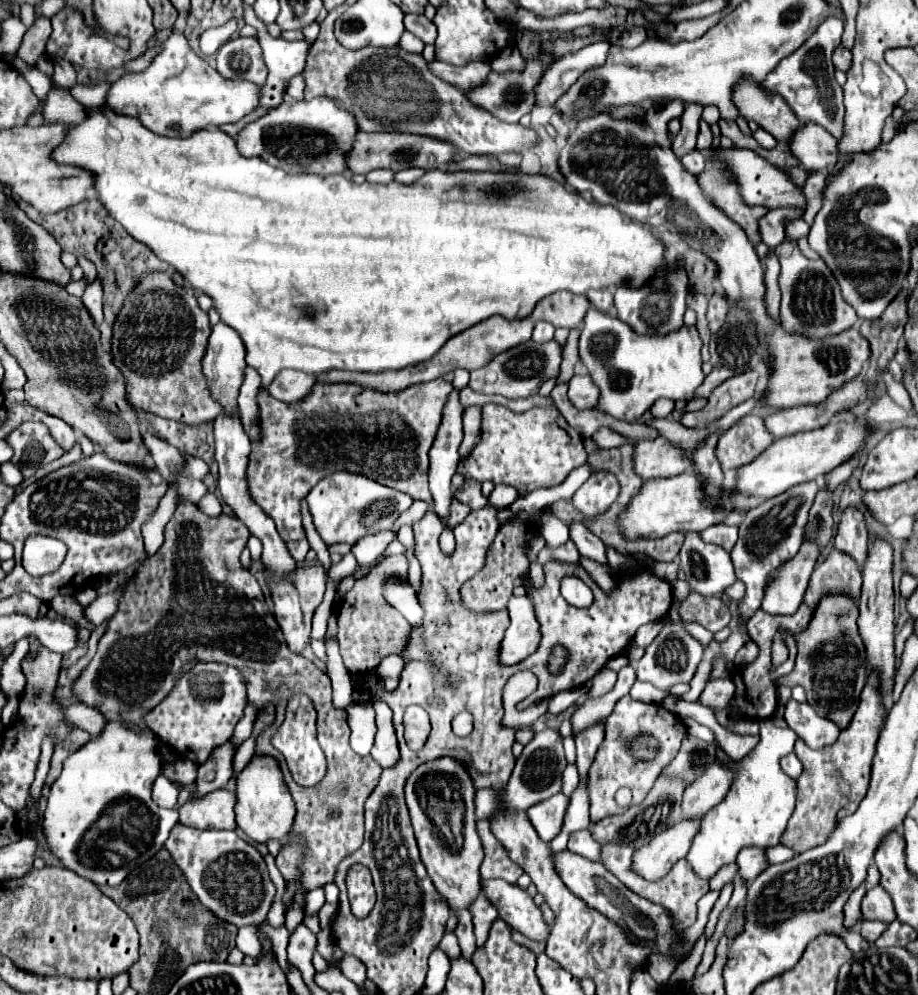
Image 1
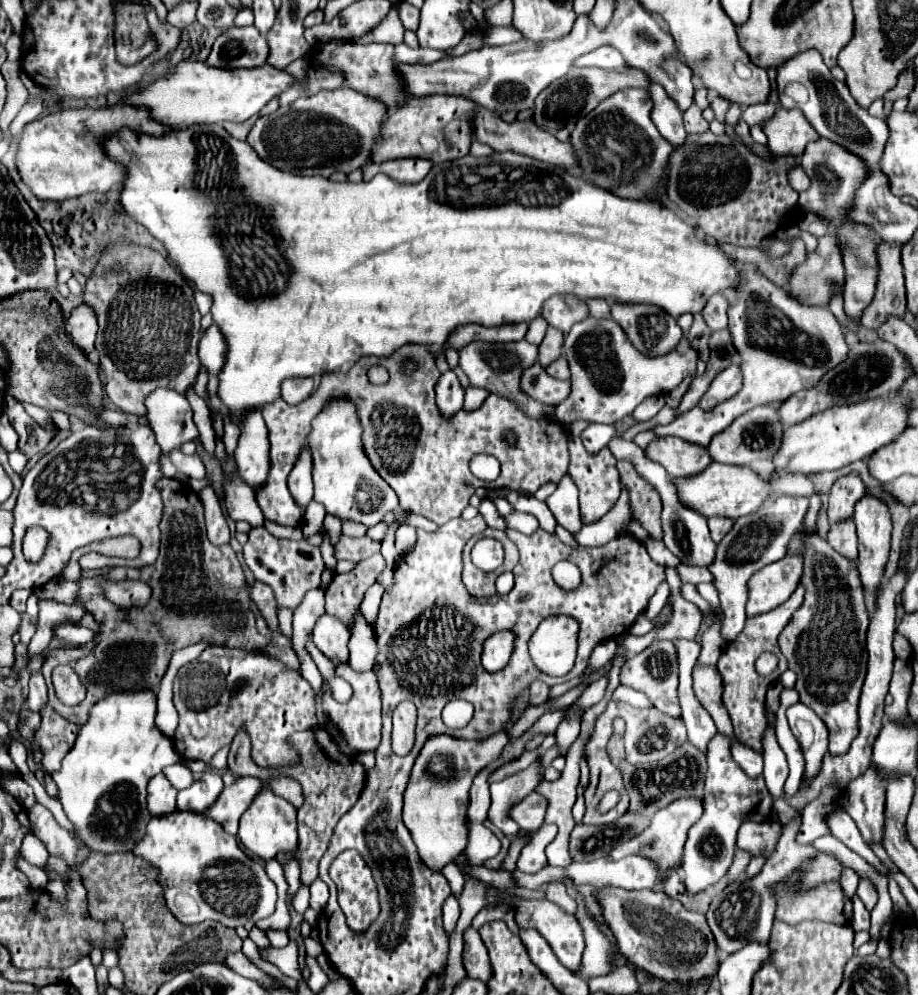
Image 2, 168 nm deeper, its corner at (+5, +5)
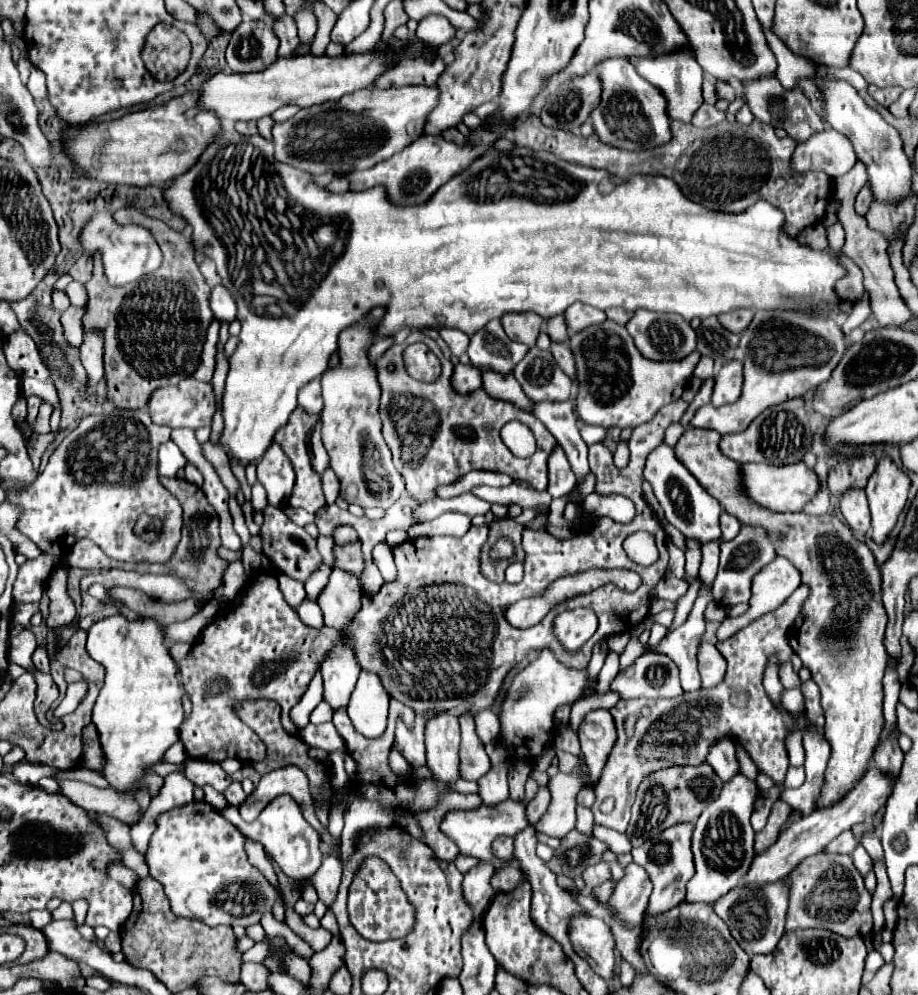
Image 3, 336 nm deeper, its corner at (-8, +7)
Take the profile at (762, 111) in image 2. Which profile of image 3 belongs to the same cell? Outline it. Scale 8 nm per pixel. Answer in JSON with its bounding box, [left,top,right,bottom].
[762,27,814,89]

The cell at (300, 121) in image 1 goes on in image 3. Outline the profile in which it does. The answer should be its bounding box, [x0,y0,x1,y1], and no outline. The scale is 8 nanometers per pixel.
[272,85,438,177]

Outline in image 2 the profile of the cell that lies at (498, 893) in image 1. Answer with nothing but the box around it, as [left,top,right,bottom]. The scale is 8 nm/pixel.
[513,899,585,973]

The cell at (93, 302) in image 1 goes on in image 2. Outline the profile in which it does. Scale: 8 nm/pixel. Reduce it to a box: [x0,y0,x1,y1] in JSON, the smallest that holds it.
[65,303,97,355]

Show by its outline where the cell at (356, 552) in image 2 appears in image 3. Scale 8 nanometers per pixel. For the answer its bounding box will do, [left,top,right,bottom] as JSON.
[334,525,358,545]

